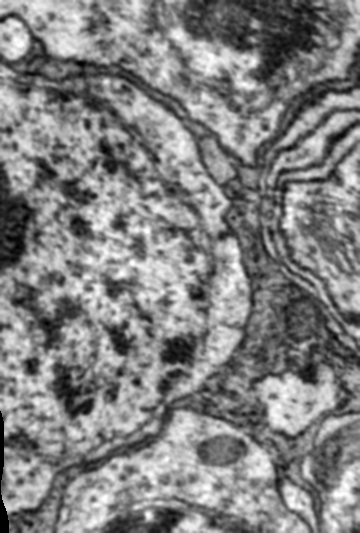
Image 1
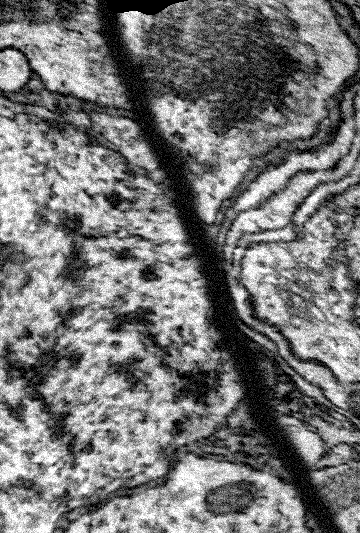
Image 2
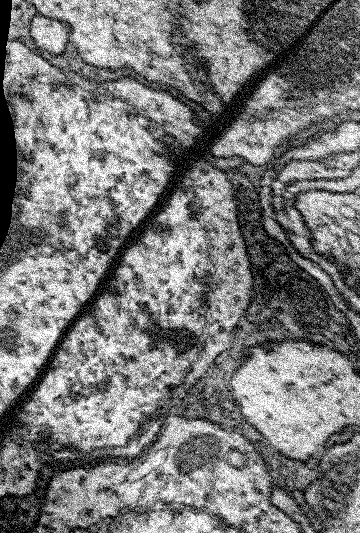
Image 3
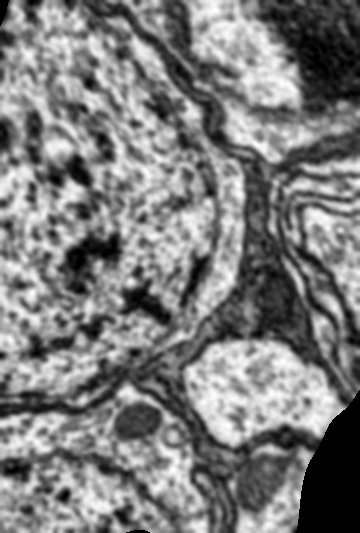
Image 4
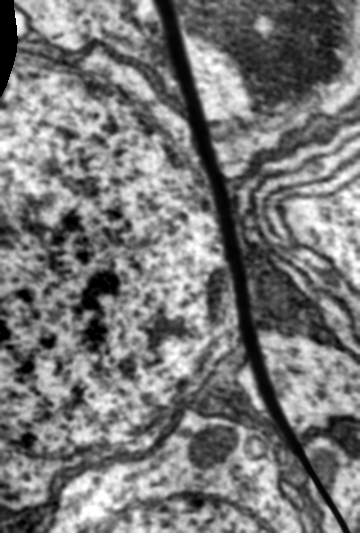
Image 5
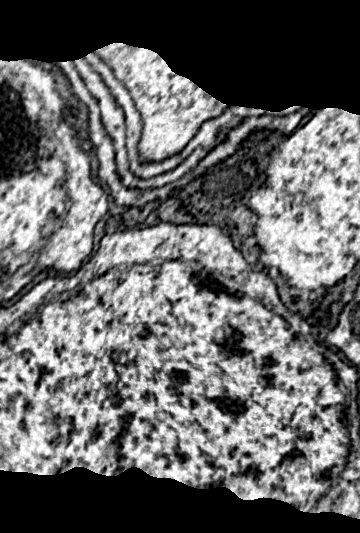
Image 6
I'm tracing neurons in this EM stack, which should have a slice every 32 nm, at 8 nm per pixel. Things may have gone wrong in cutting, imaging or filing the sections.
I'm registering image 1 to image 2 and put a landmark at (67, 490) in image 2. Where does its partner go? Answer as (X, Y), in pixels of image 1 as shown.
(63, 448)

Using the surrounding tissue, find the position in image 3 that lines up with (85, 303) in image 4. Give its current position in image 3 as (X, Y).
(109, 346)

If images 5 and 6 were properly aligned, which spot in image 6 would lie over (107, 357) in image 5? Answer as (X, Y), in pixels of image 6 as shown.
(255, 398)

